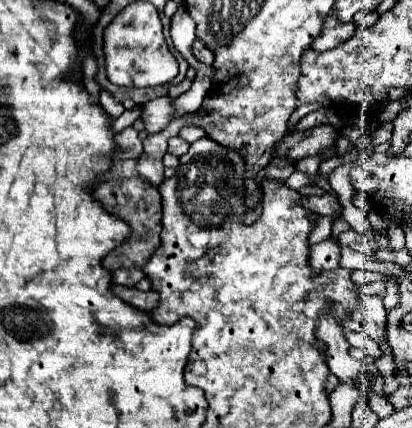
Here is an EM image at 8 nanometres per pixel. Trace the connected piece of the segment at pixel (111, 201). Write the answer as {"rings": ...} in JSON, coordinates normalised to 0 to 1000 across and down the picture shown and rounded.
{"rings":[[[299,416],[299,421],[255,421],[245,430],[235,430],[231,439],[231,463],[240,463],[255,486],[274,500],[284,500],[289,509],[308,514],[323,533],[318,556],[289,575],[284,584],[274,584],[250,621],[260,631],[289,631],[289,626],[318,626],[318,621],[352,621],[352,612],[367,603],[367,593],[386,579],[391,561],[391,463],[386,463],[386,444],[376,435],[367,435],[362,425],[342,421],[342,416]]]}

